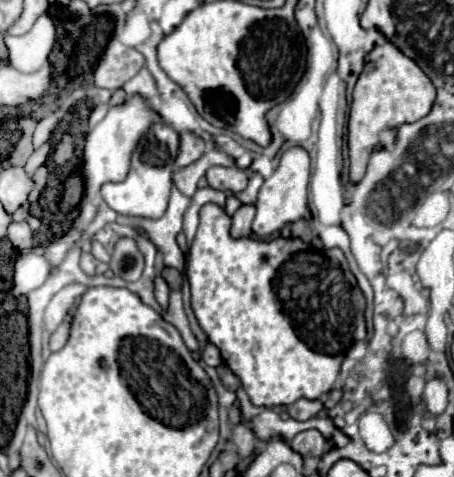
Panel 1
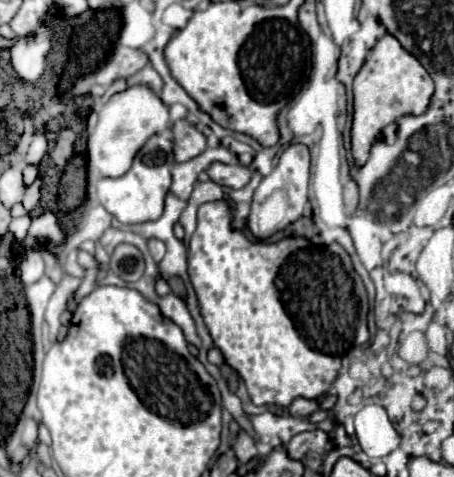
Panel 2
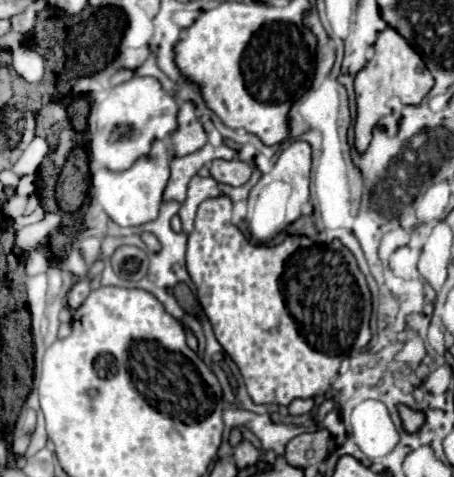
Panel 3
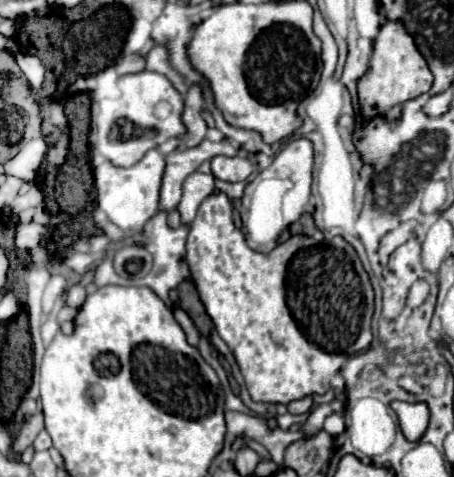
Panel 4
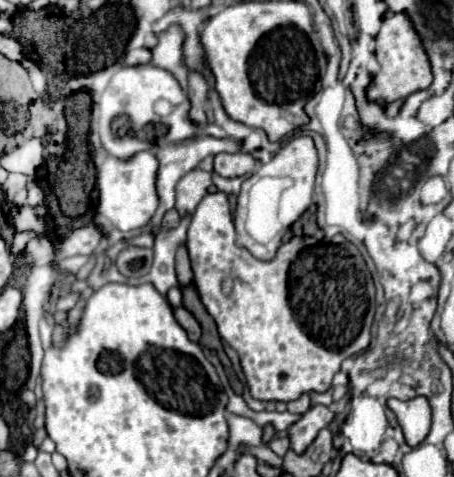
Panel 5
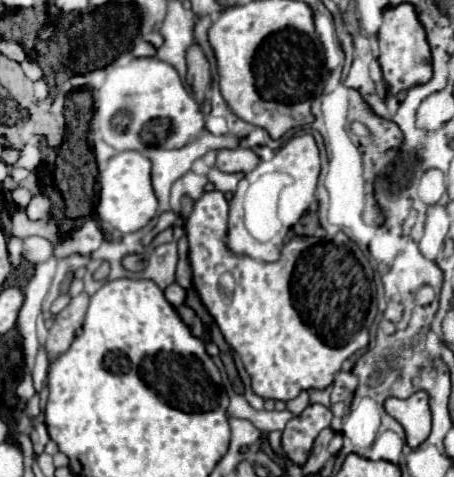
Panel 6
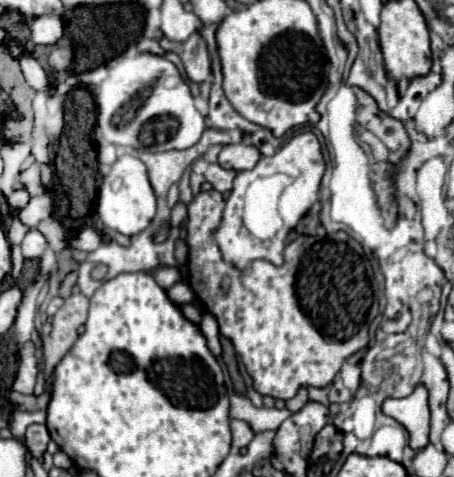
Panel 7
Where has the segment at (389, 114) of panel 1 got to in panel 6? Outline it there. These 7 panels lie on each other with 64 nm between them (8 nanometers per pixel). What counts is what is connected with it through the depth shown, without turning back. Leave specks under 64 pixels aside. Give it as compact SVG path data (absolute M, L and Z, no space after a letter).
M404 2L398 6L388 6L384 10L382 26L378 30L378 44L380 44L380 66L390 94L398 94L408 90L416 84L424 84L432 78L432 56L430 46L426 40L426 32L418 14L412 4Z

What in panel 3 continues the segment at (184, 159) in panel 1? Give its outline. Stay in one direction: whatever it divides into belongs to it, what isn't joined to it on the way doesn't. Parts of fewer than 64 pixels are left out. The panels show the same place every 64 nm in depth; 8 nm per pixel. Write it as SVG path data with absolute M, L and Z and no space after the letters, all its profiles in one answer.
M184 100L180 104L180 112L178 112L178 124L180 128L172 134L172 142L174 142L174 156L186 156L192 154L196 150L200 150L208 136L200 124L200 120L196 118L196 106L190 100Z

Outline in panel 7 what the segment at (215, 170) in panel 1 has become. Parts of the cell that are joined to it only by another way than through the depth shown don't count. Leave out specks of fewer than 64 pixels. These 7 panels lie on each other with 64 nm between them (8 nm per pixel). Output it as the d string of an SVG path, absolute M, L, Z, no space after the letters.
M226 144L218 156L218 164L228 170L250 170L260 160L260 150L246 144Z

